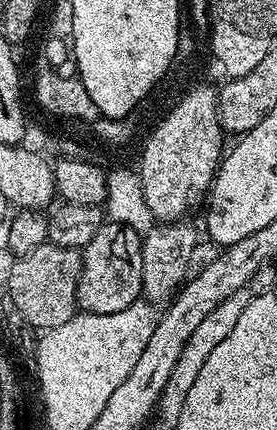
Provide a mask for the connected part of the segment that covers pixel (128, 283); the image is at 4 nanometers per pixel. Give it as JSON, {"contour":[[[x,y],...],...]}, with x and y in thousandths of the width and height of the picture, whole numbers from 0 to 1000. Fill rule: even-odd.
{"contour":[[[375,514],[339,551],[296,577],[296,600],[274,644],[267,693],[292,726],[325,733],[440,728],[509,693],[513,551],[437,519]]]}

